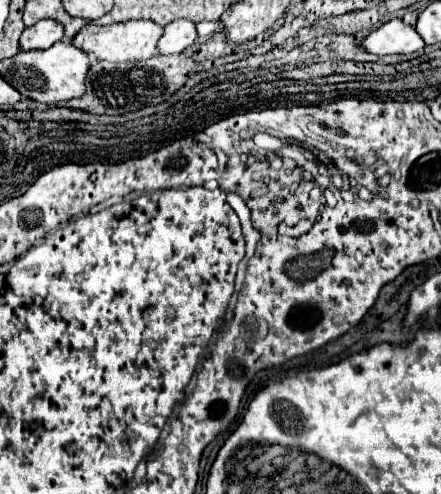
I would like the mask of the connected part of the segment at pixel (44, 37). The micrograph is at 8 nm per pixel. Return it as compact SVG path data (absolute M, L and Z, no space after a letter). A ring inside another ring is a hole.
M41 20L21 34L21 50L45 50L57 40L65 38L65 28L57 20Z

